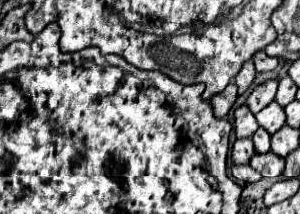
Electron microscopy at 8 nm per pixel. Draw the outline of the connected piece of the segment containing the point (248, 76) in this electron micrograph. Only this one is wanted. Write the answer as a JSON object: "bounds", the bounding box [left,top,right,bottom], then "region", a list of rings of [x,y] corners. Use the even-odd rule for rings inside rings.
{"bounds":[235,60,255,94],"region":[[[249,60],[249,62],[245,62],[245,66],[239,70],[239,74],[235,76],[235,84],[237,84],[237,88],[239,88],[239,94],[243,94],[251,84],[253,84],[253,80],[255,80],[255,66],[253,66],[253,62]]]}

